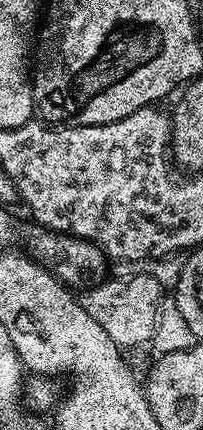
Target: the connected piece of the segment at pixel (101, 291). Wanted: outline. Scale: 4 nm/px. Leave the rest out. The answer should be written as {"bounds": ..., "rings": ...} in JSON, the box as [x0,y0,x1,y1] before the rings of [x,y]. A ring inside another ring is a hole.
{"bounds":[81,275,164,349],"rings":[[[151,275],[130,276],[127,279],[108,277],[96,287],[82,292],[81,302],[85,313],[109,333],[109,337],[120,349],[150,344],[159,312],[159,300],[164,298],[164,288]]]}

